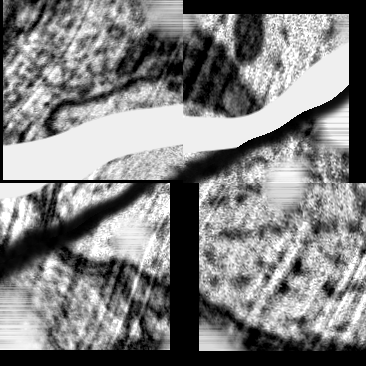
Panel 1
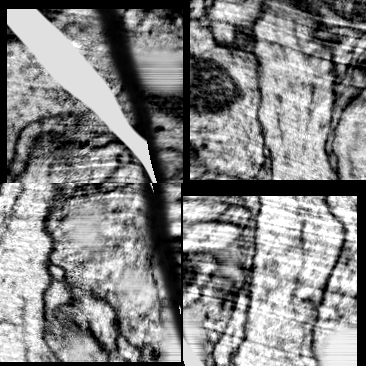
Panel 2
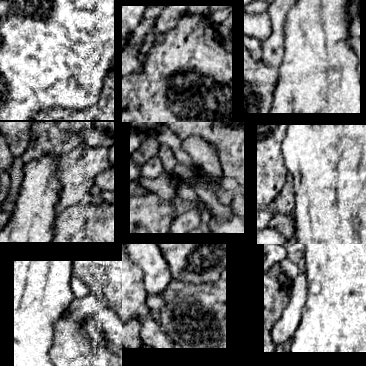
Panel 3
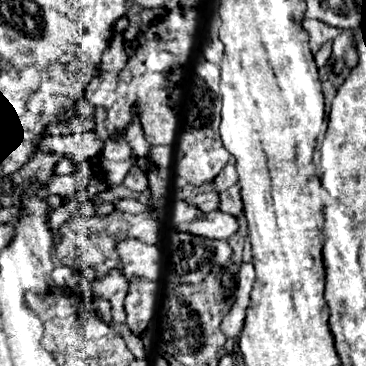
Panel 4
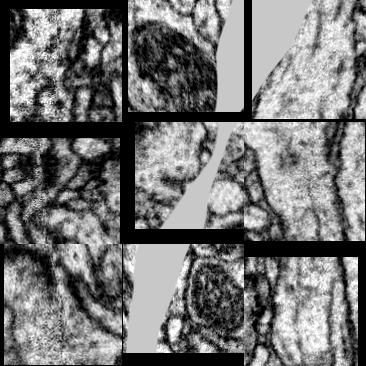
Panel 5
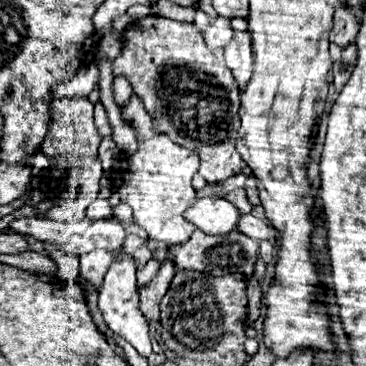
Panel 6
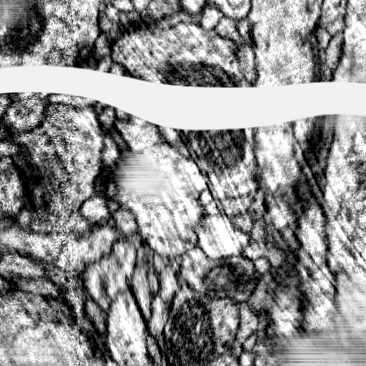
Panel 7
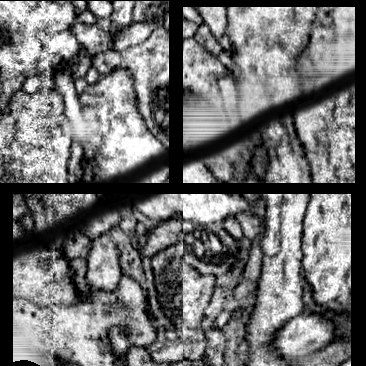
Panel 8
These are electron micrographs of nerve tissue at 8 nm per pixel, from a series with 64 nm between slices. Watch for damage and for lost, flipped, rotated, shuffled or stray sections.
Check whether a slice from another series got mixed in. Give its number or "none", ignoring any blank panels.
1

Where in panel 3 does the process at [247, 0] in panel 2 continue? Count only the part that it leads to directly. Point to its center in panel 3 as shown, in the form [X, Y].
[259, 26]

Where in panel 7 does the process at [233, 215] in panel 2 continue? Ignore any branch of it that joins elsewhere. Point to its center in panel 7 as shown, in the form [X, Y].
[258, 205]

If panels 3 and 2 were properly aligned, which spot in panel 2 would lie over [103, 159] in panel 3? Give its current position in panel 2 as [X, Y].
[110, 159]

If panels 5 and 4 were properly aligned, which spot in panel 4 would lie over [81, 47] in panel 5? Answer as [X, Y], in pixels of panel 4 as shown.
[104, 60]

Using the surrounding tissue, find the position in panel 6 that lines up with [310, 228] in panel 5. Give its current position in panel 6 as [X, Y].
[295, 246]

